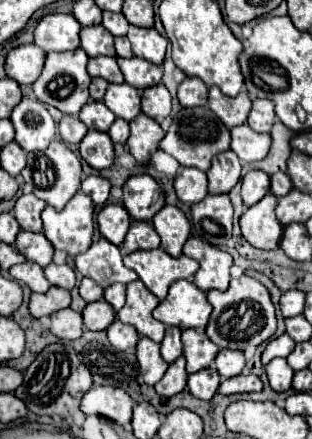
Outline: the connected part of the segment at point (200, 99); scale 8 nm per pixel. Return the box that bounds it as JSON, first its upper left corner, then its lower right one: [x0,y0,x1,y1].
[177,78,207,108]

